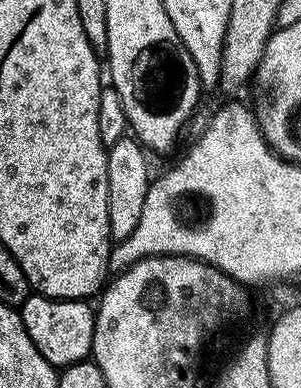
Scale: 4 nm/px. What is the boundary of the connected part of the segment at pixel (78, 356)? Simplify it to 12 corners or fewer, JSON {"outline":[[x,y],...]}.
{"outline":[[30,295],[31,343],[55,367],[93,352],[88,300]]}

